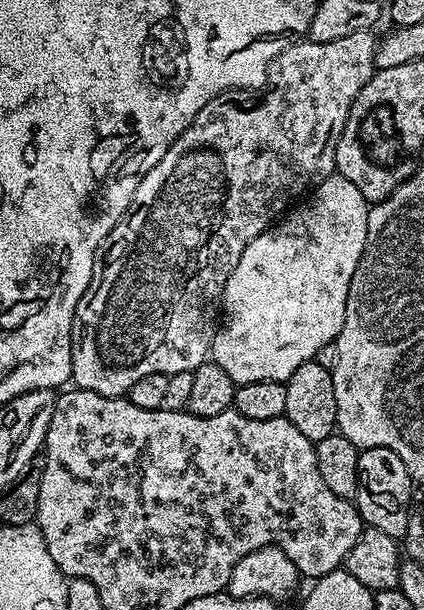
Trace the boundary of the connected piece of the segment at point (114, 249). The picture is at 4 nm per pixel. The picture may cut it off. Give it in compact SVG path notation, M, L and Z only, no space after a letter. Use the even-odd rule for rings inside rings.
M373 31L350 33L347 37L339 37L339 41L326 43L298 41L273 58L269 71L265 74L265 84L256 93L250 93L245 89L223 91L211 101L207 101L203 109L199 109L193 124L178 139L174 139L169 151L163 153L160 161L145 174L143 181L139 181L124 217L113 226L111 233L107 233L107 237L96 250L93 276L79 301L77 316L73 318L72 382L80 390L125 397L128 396L131 385L147 377L147 373L163 373L171 376L184 371L194 371L199 364L210 358L213 332L219 319L219 308L223 303L227 277L231 277L235 265L239 265L239 257L243 257L243 249L247 249L247 245L255 241L259 233L269 230L274 220L290 204L300 200L310 189L319 186L328 175L334 174L337 142L345 128L347 113L355 97L359 97L359 89L363 89L363 85L367 85L367 81L373 76L376 52L377 39Z

